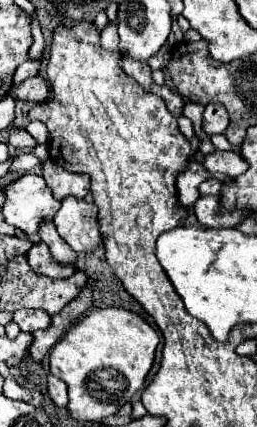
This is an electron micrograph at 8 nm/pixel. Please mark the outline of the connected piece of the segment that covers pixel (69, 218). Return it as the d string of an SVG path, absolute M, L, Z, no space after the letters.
M64 197L60 209L54 215L54 225L60 237L76 251L88 253L102 243L96 205L86 199Z

